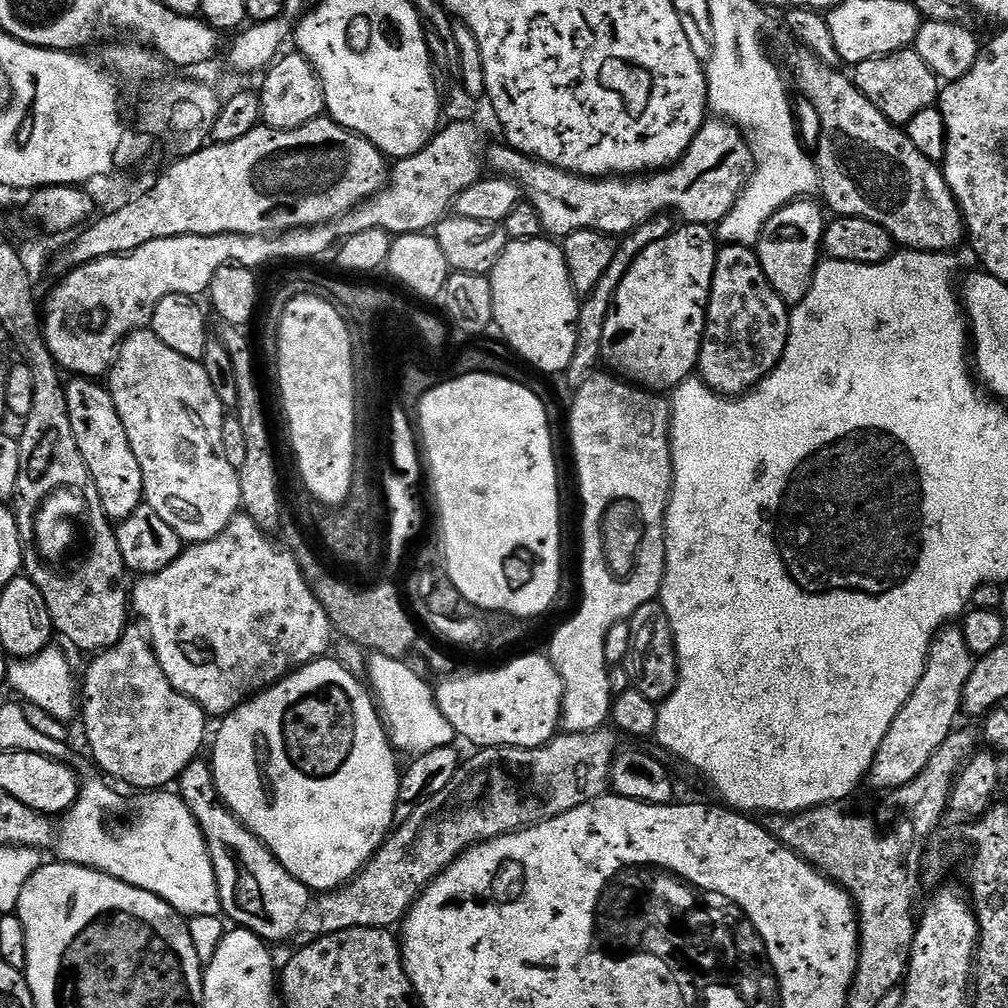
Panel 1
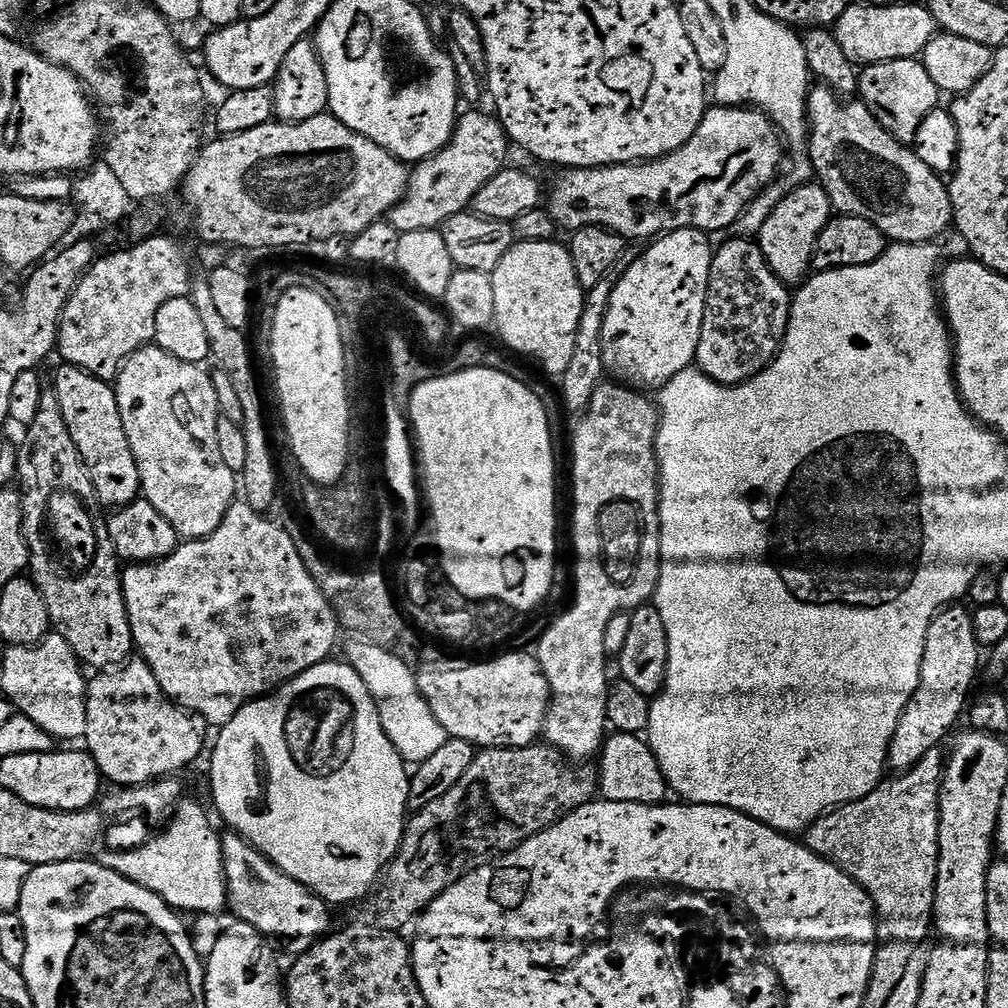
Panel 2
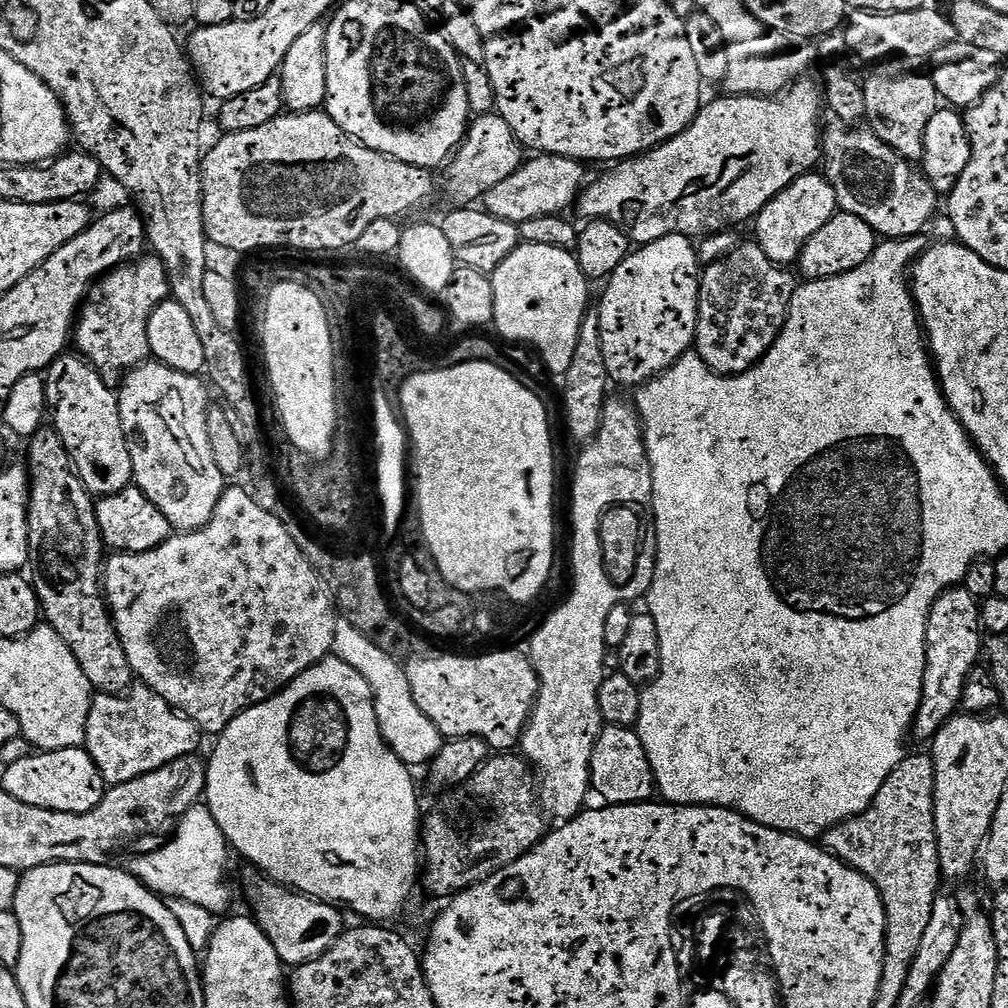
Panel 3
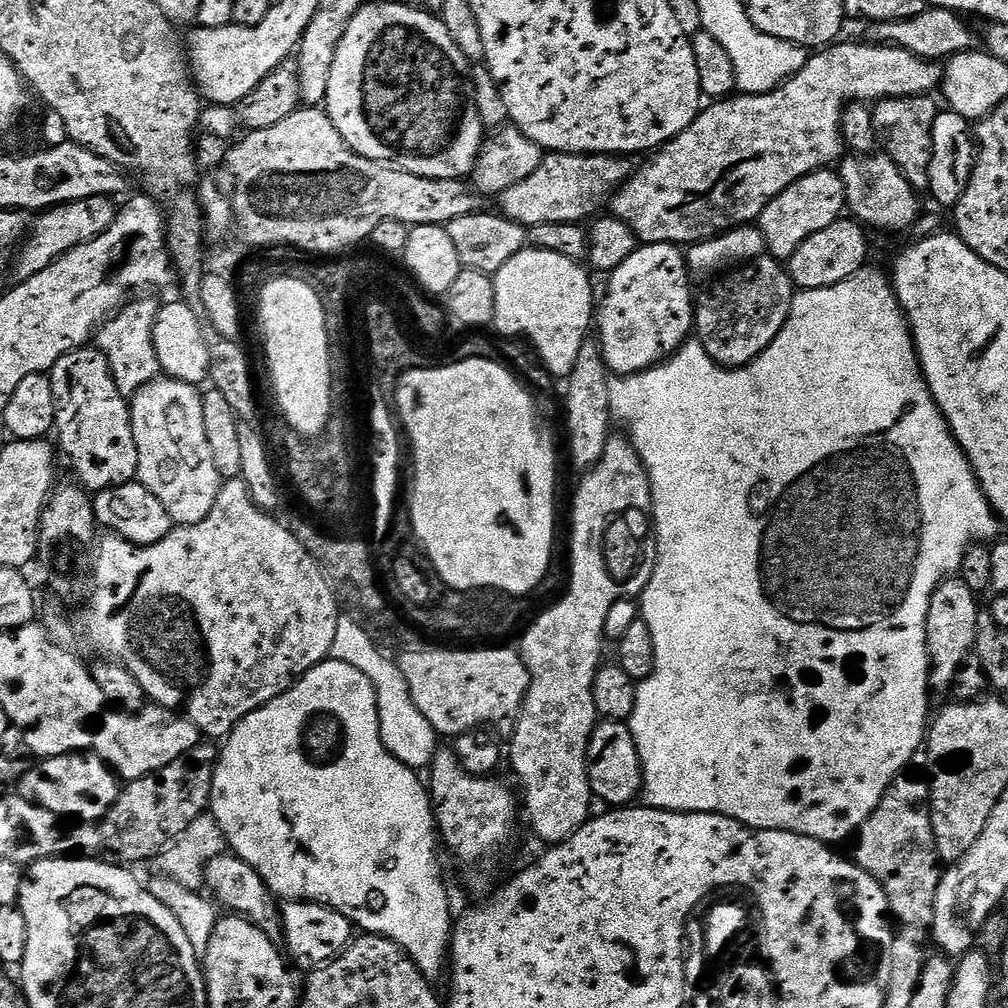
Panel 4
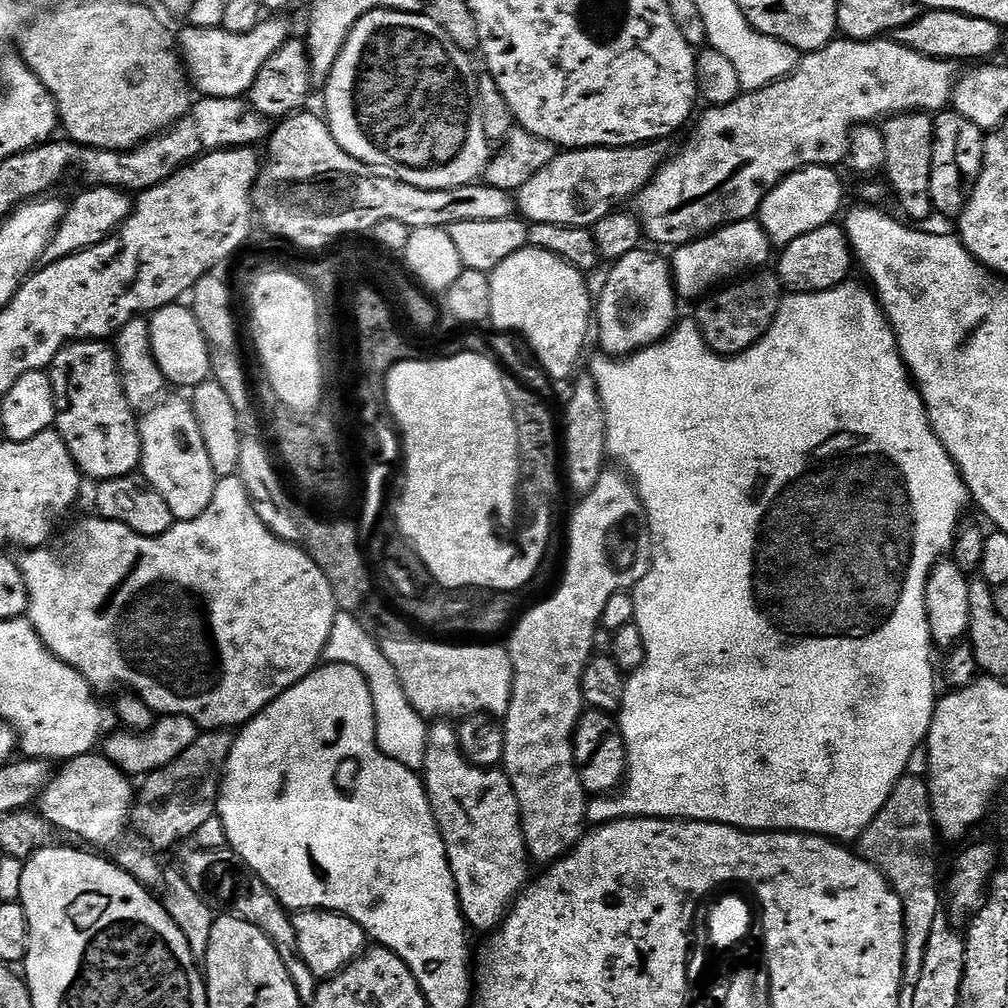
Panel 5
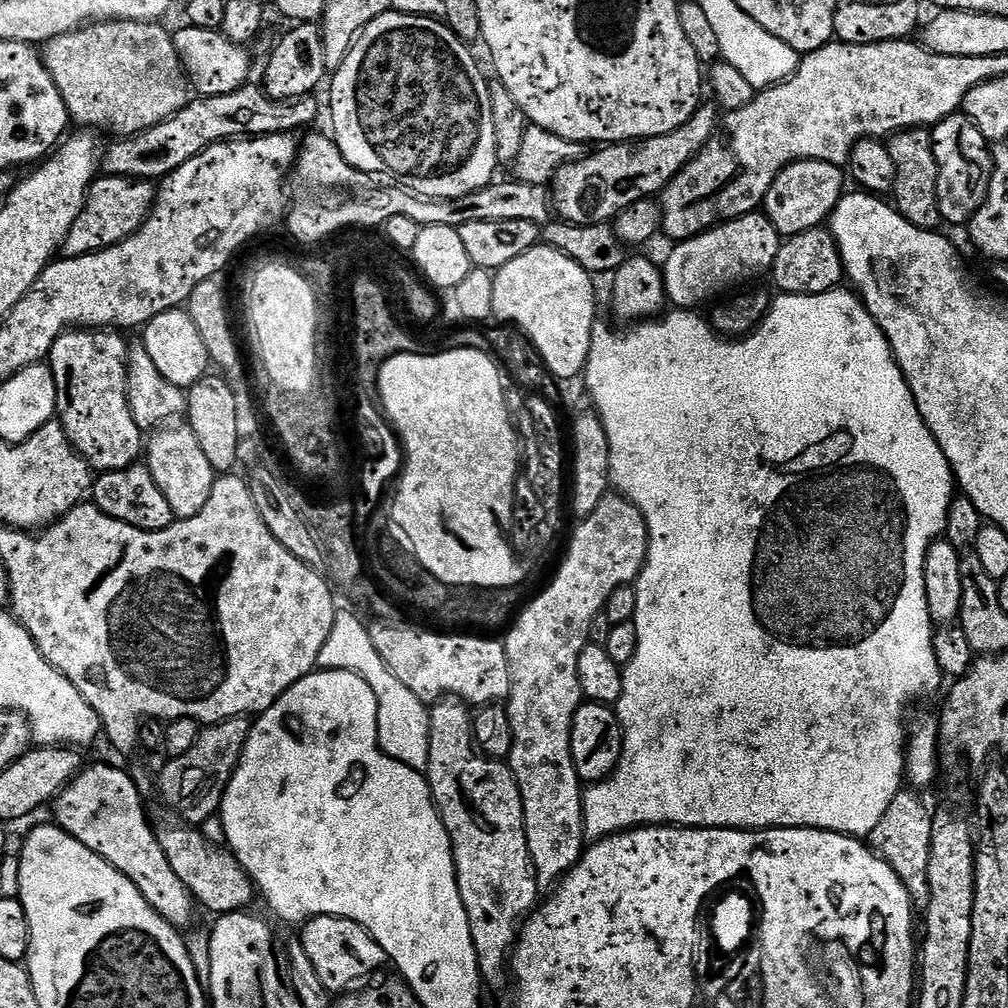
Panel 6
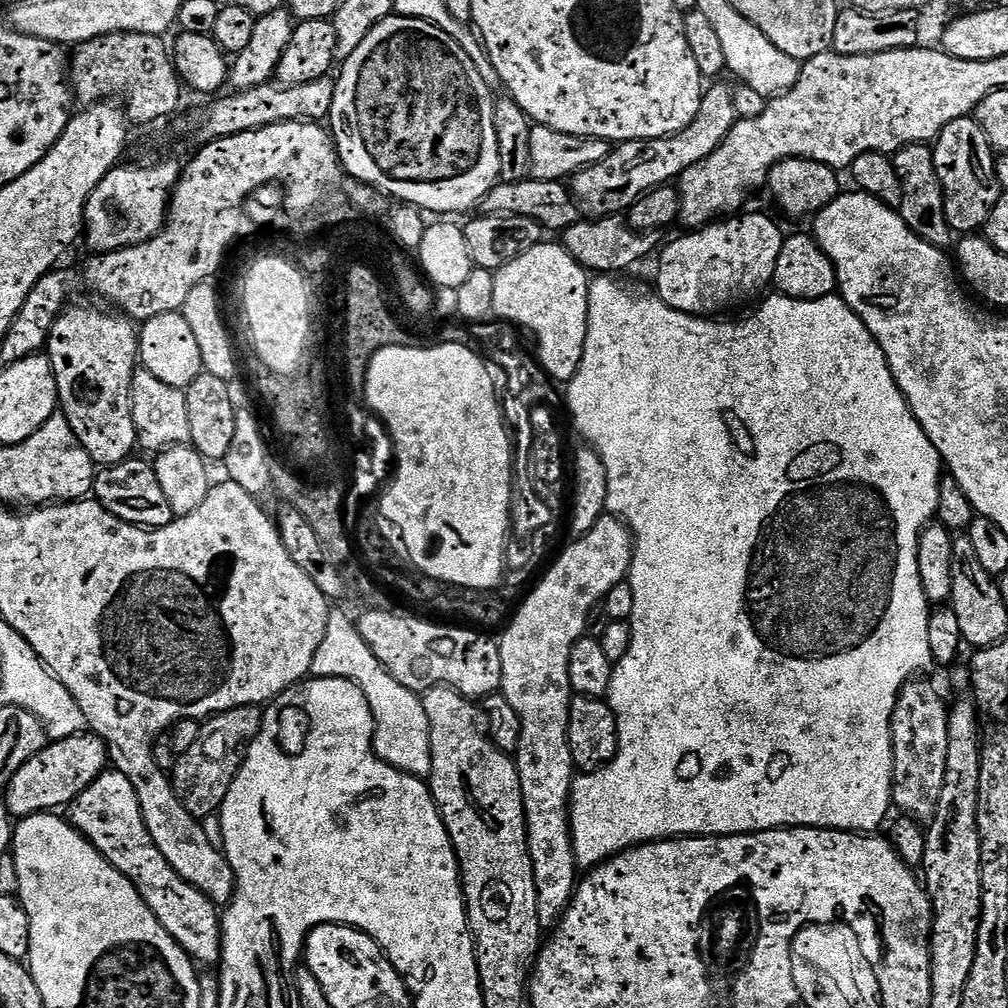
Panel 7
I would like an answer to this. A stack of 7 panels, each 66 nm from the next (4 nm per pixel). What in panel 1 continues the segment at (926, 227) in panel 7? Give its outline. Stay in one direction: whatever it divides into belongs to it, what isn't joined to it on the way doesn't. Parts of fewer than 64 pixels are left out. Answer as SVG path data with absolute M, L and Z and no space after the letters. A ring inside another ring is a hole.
M915 47L904 48L901 52L886 54L882 58L870 58L855 65L851 78L858 90L862 90L862 94L866 94L866 98L870 98L870 102L878 106L882 114L886 114L888 121L897 126L907 126L914 114L933 107L942 87L941 81L930 70L930 66L922 62Z

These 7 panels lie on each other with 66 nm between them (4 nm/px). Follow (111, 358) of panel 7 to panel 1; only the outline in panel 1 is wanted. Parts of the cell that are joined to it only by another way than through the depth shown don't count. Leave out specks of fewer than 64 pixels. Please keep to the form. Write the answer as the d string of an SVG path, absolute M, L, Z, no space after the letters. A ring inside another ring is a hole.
M72 378L66 384L66 402L70 426L74 426L74 438L78 438L78 450L82 450L82 458L98 486L102 510L113 522L130 518L144 503L142 466L138 466L138 458L134 458L134 450L130 450L126 426L122 426L122 418L118 418L112 393L95 379Z

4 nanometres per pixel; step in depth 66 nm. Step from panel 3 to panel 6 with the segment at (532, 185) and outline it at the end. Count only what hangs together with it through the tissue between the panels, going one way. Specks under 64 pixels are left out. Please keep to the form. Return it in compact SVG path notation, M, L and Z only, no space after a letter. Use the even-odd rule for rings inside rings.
M704 102L673 132L597 147L581 160L562 166L552 178L550 199L555 215L571 224L606 224L626 206L663 193L667 184L710 142L718 123L715 103Z

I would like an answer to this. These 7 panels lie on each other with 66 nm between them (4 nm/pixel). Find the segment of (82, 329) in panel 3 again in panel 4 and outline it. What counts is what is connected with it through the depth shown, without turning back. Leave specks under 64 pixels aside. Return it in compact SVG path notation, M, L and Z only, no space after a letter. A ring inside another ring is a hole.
M136 298L124 305L114 316L109 316L94 337L95 347L108 359L114 382L126 398L135 396L142 386L161 375L158 354L154 350L154 322L160 313L161 305L148 298Z

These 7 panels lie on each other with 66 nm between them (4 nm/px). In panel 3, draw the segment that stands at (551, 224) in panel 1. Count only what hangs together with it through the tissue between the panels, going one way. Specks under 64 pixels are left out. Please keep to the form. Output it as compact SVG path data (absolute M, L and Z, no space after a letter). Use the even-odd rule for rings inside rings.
M801 78L787 90L775 96L734 96L723 94L717 100L712 100L703 105L696 113L692 123L686 126L674 139L660 144L657 148L651 148L648 152L642 152L635 158L621 160L609 172L601 174L597 180L589 179L580 190L580 195L574 205L575 211L580 211L585 221L609 220L614 226L621 228L627 234L633 245L643 246L653 244L667 236L691 236L693 238L707 238L715 236L717 232L726 232L739 229L739 224L751 221L760 215L763 208L777 196L790 182L794 182L799 176L803 176L815 169L822 160L822 127L820 128L820 115L825 115L826 101L819 83L816 84L809 78Z

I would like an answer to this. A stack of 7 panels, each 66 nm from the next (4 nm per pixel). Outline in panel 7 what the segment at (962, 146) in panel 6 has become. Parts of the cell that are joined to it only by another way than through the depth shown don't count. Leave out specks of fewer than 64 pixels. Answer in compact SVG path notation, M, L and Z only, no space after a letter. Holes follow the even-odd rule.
M963 116L940 131L934 141L932 157L938 178L942 182L942 194L946 206L946 222L956 234L976 234L988 223L990 214L1000 197L1000 182L996 179L997 157L982 130L982 126L972 116Z

